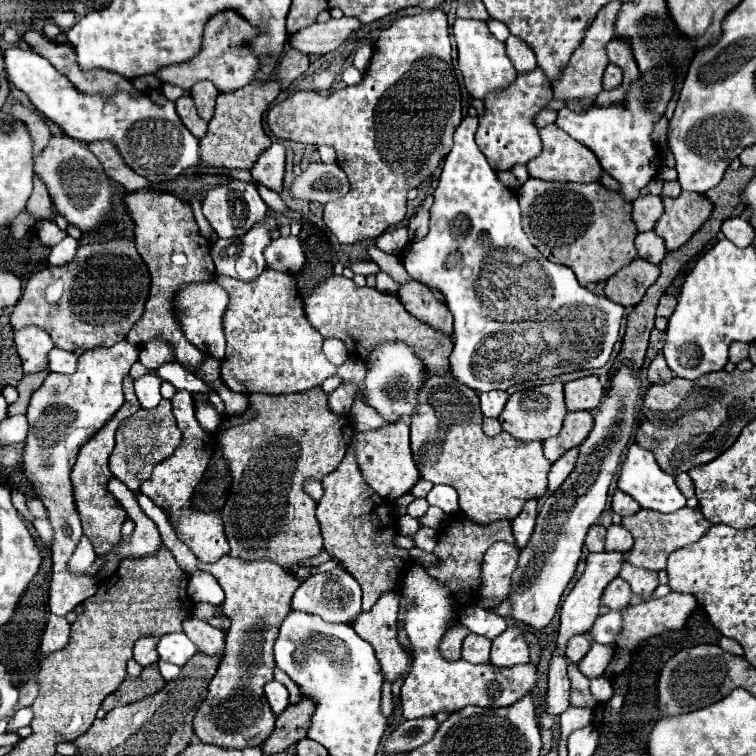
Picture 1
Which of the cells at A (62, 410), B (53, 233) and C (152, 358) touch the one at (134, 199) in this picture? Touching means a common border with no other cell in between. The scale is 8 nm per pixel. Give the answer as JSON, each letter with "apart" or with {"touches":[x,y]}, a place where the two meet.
{"A":{"touches":[132,343]},"B":"apart","C":{"touches":[163,339]}}

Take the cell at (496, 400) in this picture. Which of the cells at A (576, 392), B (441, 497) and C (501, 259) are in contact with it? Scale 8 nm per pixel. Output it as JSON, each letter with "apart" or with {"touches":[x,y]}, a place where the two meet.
{"A":"apart","B":"apart","C":{"touches":[493,389]}}

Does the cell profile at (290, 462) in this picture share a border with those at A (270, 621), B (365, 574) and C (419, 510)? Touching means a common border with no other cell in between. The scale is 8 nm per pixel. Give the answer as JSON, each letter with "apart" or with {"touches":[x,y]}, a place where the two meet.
{"A":{"touches":[261,558]},"B":{"touches":[319,525]},"C":"apart"}

